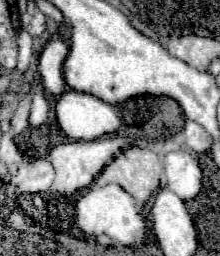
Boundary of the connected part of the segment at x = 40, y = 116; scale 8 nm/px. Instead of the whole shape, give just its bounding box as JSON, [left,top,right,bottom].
[29,92,49,126]

